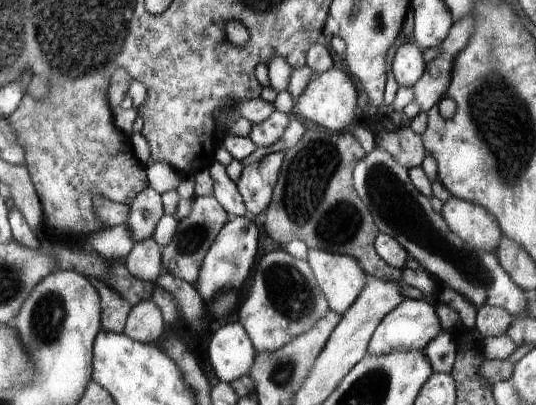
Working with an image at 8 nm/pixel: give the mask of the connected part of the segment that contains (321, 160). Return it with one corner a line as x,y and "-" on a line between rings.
306,124
303,137
297,145
286,149
283,155
283,163
277,175
277,183
273,187
271,203
265,211
265,229
269,237
282,248
293,239
300,239
311,249
321,249
327,253
348,255
356,259
368,276
383,281
401,281
402,271
387,265
375,251
373,241
379,235
379,229
371,213
359,199
357,191
353,189
353,167
365,157
365,154
351,130
339,133

